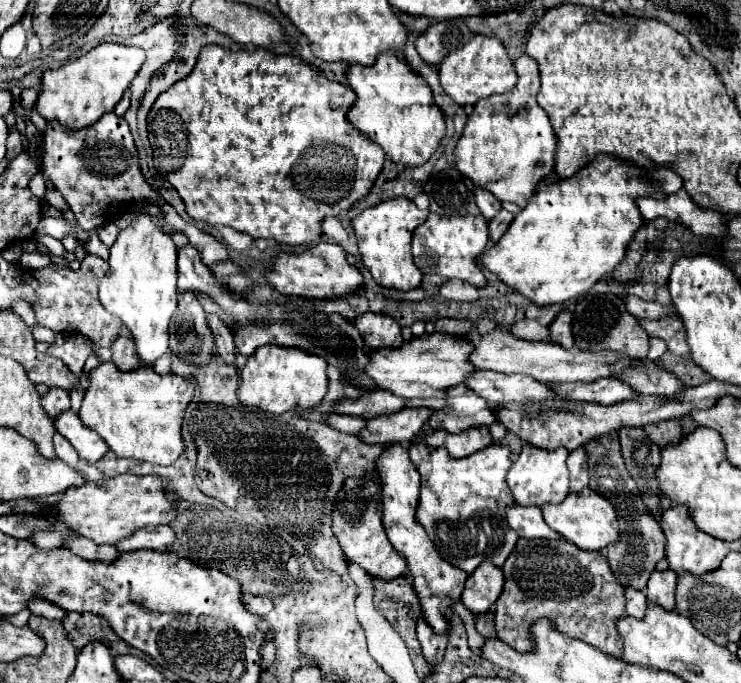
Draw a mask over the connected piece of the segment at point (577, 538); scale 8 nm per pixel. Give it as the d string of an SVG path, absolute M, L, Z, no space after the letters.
M584 487L580 495L570 493L560 505L544 505L542 515L546 523L552 529L556 529L556 533L560 533L566 541L586 551L602 551L620 539L616 511L610 507L610 503L602 495L596 495L596 491L592 491L590 487Z

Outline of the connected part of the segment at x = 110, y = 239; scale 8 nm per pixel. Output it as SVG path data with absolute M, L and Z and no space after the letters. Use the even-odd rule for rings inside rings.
M110 222L103 224L96 228L100 240L108 247L111 247L116 240L120 230L118 227Z

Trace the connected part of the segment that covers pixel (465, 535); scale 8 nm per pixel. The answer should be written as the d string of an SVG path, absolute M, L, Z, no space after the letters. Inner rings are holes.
M412 443L410 459L422 477L422 491L420 491L416 521L420 525L424 525L428 537L440 551L442 559L446 559L454 567L460 567L466 573L476 571L476 567L484 561L492 563L496 567L502 567L504 561L508 559L508 555L512 553L516 541L520 539L516 531L512 531L508 525L504 525L502 515L498 511L498 501L510 497L506 473L512 467L512 451L504 445L488 445L486 449L476 451L464 459L452 459L448 455L448 451L444 451L442 447L434 449L424 443Z

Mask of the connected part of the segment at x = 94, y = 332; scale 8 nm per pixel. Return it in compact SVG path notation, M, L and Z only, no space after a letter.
M86 255L80 261L78 271L54 267L54 265L32 271L30 277L36 279L36 293L38 293L38 303L34 307L38 323L56 333L82 333L98 347L112 347L112 343L120 333L122 323L114 315L110 315L96 299L98 281L106 271L108 271L108 263L96 255Z

